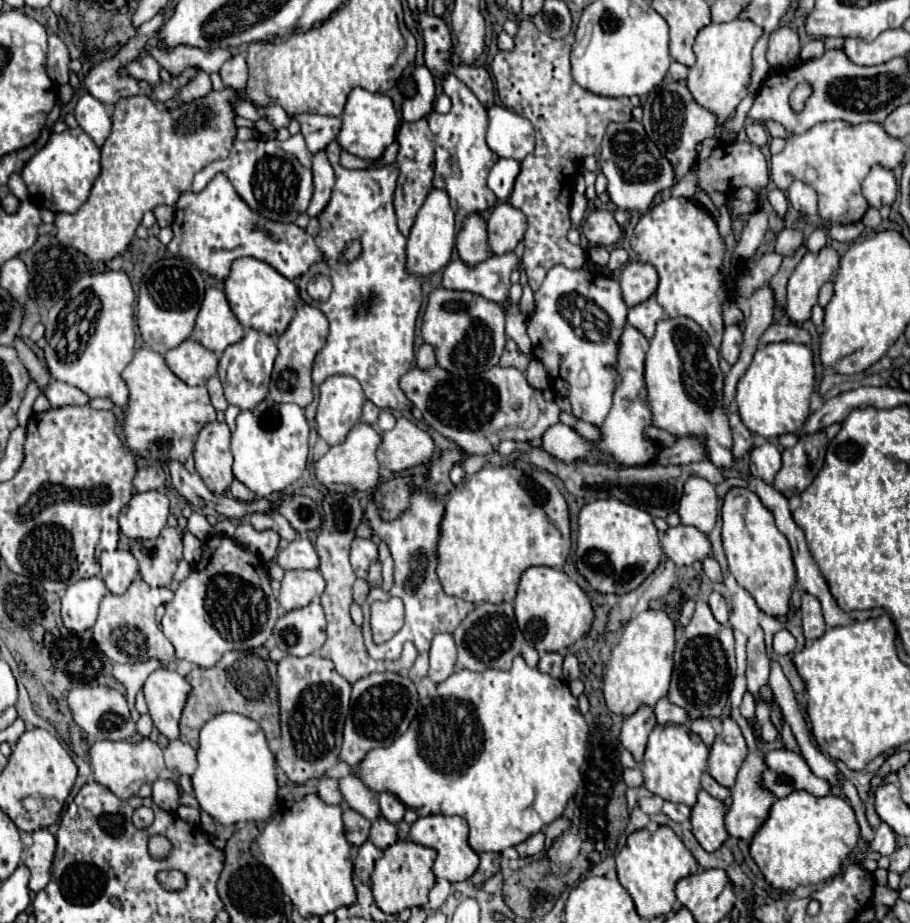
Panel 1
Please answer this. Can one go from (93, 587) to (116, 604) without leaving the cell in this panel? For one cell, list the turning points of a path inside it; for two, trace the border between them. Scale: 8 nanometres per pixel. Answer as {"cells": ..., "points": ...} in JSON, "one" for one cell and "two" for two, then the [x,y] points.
{"cells":"two","points":[[91,631],[93,625],[97,622],[98,619],[101,601],[103,600],[103,597],[109,592]]}

